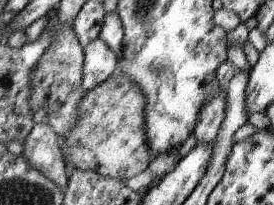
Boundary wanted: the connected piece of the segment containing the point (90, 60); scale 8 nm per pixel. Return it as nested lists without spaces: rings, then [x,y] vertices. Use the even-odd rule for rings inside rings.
[[[94,39],[83,48],[83,77],[81,89],[85,94],[102,85],[119,70],[119,57],[102,39]]]

